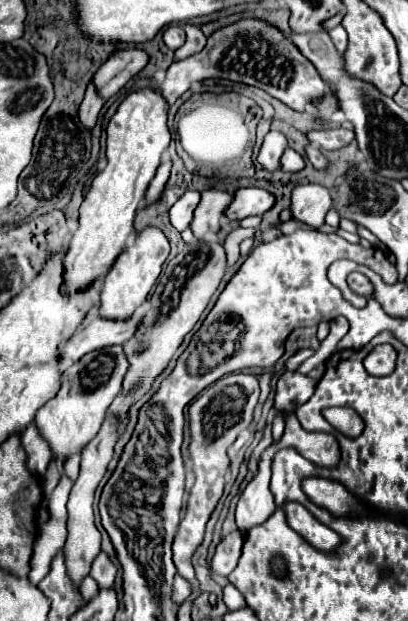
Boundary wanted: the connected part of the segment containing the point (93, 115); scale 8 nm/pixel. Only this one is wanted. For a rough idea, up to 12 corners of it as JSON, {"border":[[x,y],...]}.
{"border":[[89,81],[79,119],[93,129],[103,107],[95,83]]}

